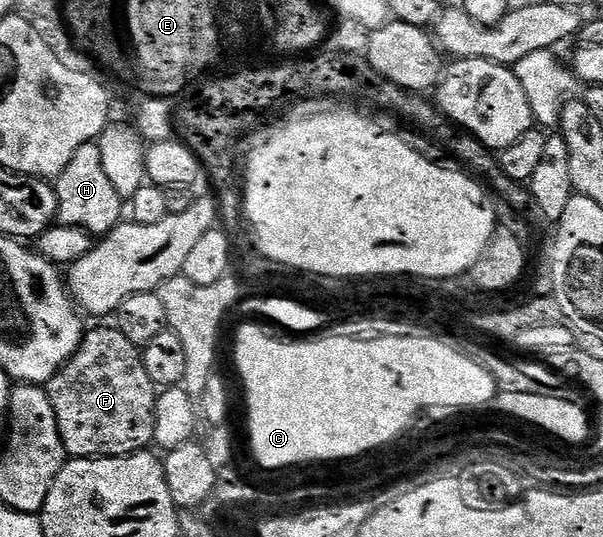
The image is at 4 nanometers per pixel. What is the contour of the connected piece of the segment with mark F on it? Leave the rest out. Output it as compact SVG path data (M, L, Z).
M95 327L83 336L79 352L46 384L57 413L63 448L72 459L136 455L155 441L157 388L145 373L143 352L118 327Z

